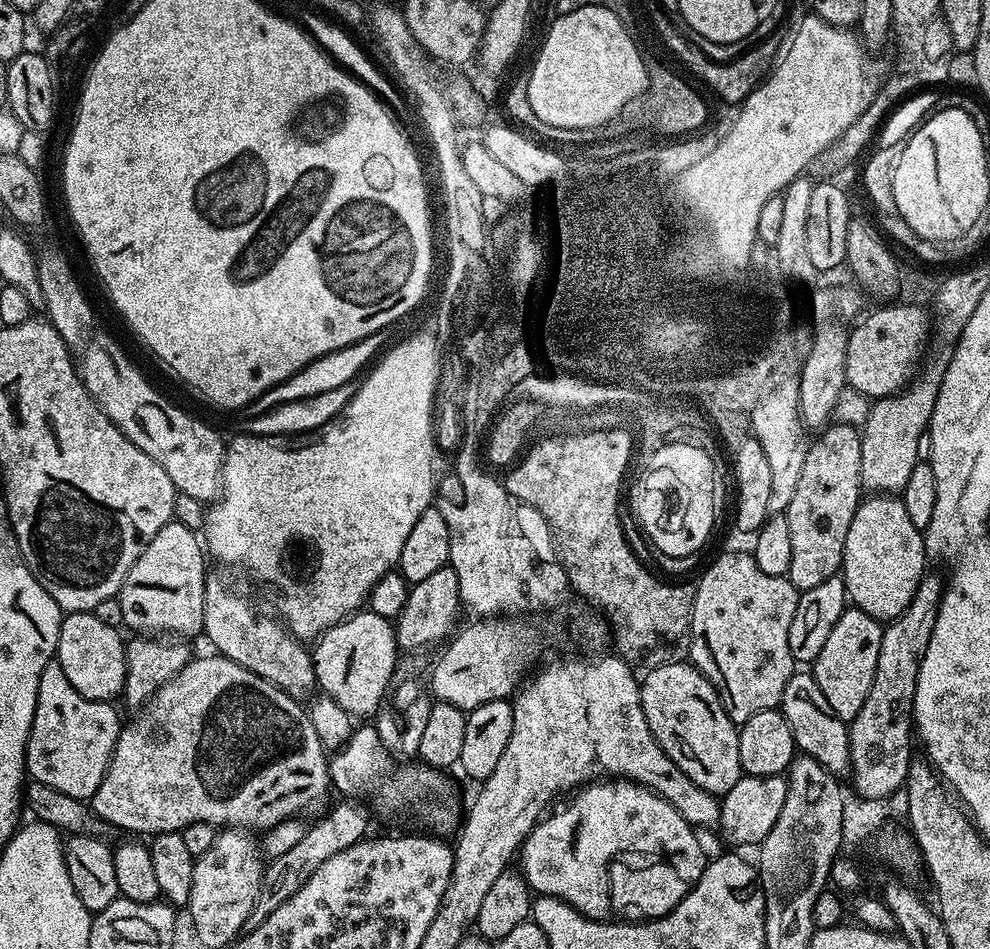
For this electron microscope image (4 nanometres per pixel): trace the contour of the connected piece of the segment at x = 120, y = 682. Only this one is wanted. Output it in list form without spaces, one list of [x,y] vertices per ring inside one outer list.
[[[95,611],[70,612],[60,621],[55,663],[62,666],[70,686],[82,694],[82,698],[112,702],[123,693],[126,680],[126,647],[121,629],[106,626],[97,618]]]

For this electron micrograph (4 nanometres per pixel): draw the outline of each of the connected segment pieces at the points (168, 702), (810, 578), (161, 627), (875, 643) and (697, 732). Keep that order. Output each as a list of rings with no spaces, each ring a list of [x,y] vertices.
[[[219,654],[200,656],[188,661],[174,678],[170,678],[152,695],[152,699],[135,713],[132,721],[125,723],[120,730],[120,737],[114,746],[112,760],[108,763],[106,774],[102,778],[102,786],[93,794],[90,807],[92,813],[105,820],[113,829],[121,828],[124,834],[139,834],[144,838],[157,836],[160,832],[183,832],[186,826],[194,822],[210,822],[217,826],[242,828],[245,830],[267,830],[278,823],[304,814],[307,808],[316,808],[330,793],[328,776],[329,753],[322,746],[318,734],[314,734],[312,720],[302,707],[301,701],[288,696],[278,686],[266,682],[266,678],[258,678],[250,670],[238,666],[238,662],[227,660]]]
[[[832,422],[817,436],[820,437],[817,440],[815,437],[808,445],[806,462],[802,462],[802,475],[798,487],[794,489],[794,498],[790,498],[790,506],[786,513],[790,526],[790,570],[787,578],[799,593],[814,590],[814,586],[819,586],[822,582],[826,582],[826,578],[837,575],[841,571],[846,534],[850,531],[850,522],[854,522],[856,507],[862,499],[860,432],[851,424]]]
[[[175,522],[162,526],[158,534],[142,550],[138,562],[130,566],[126,578],[122,582],[118,599],[122,606],[122,618],[125,625],[136,634],[179,634],[184,638],[199,637],[204,631],[204,619],[202,618],[202,602],[204,601],[204,560],[206,552],[202,547],[202,540],[193,529]]]
[[[849,606],[844,609],[842,618],[834,622],[834,630],[826,638],[822,646],[822,654],[811,665],[812,676],[818,687],[830,702],[830,710],[838,714],[838,718],[851,722],[862,710],[866,698],[870,694],[870,686],[874,683],[874,670],[878,667],[878,650],[882,647],[882,634],[885,625],[866,614],[861,608]]]
[[[673,662],[649,668],[640,680],[640,697],[642,698],[642,714],[646,714],[646,722],[654,734],[654,738],[666,750],[666,754],[680,767],[684,773],[702,790],[723,798],[738,782],[742,775],[738,758],[738,725],[726,714],[716,688],[691,662]]]

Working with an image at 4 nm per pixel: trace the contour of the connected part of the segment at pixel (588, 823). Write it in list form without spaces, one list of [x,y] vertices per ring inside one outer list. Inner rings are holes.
[[[601,778],[583,785],[572,798],[573,800],[561,812],[556,812],[553,816],[551,814],[545,815],[540,823],[534,826],[534,830],[525,838],[524,843],[518,849],[519,871],[524,879],[527,880],[528,886],[533,893],[558,898],[572,908],[577,908],[589,920],[616,922],[623,918],[628,922],[639,922],[642,920],[654,920],[658,916],[665,916],[670,909],[678,906],[678,902],[682,902],[685,894],[702,878],[706,855],[704,856],[704,848],[700,845],[699,838],[696,837],[699,836],[697,829],[688,824],[686,818],[682,818],[682,814],[678,814],[678,810],[674,810],[674,806],[670,806],[670,802],[666,802],[656,792],[650,791],[649,788],[643,788],[642,785],[636,784],[632,780]]]

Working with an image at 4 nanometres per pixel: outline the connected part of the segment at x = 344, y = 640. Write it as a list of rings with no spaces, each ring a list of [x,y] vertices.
[[[371,610],[353,612],[333,628],[326,629],[311,649],[319,691],[334,698],[334,702],[354,718],[375,717],[381,711],[384,691],[398,667],[396,652],[398,645],[393,621]]]

